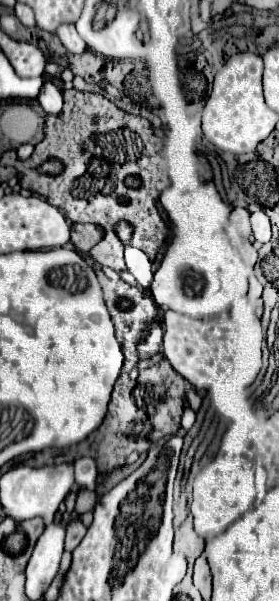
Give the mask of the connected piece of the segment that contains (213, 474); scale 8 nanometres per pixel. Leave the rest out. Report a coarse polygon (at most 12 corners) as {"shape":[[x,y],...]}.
{"shape":[[216,456],[194,478],[204,540],[250,510],[254,462]]}

